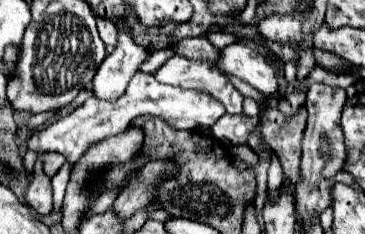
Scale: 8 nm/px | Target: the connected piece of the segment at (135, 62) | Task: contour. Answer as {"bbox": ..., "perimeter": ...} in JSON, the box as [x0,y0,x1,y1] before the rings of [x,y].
{"bbox":[94,22,148,100],"perimeter":[[[116,22],[118,44],[110,56],[104,58],[94,76],[94,96],[100,100],[116,100],[124,94],[128,80],[136,74],[140,64],[148,58],[148,52],[134,44],[130,26]]]}

